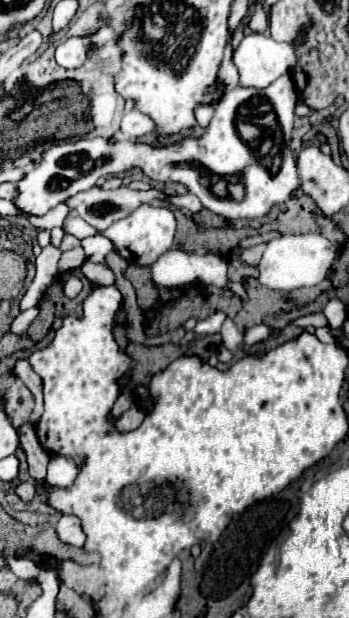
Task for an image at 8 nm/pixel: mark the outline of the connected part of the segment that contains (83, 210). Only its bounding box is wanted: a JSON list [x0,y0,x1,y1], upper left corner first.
[66,186,202,230]

